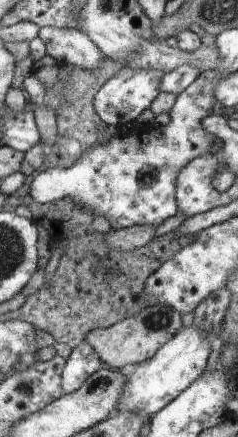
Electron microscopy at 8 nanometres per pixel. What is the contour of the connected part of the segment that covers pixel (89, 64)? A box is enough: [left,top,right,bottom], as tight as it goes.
[39,26,106,70]

